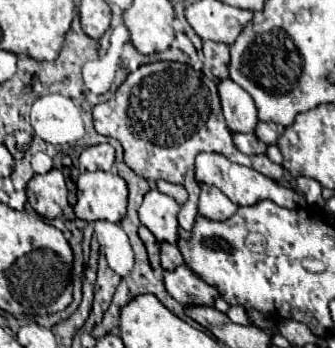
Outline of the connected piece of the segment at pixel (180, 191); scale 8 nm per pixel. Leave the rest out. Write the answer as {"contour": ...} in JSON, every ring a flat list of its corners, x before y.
{"contour":[[159,181,159,183,157,183,157,189,159,189,161,193,165,193,165,195,173,197,181,206,188,199,188,193,183,186,169,183,169,181]]}

